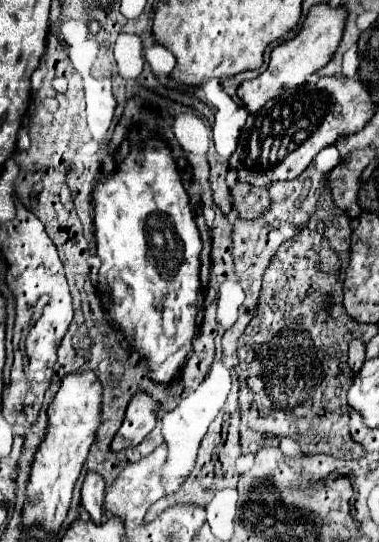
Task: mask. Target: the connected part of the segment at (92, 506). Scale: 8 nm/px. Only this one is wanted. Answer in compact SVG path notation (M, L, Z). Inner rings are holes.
M87 474L83 488L81 488L81 506L89 512L95 524L101 524L105 520L105 480L99 474Z

